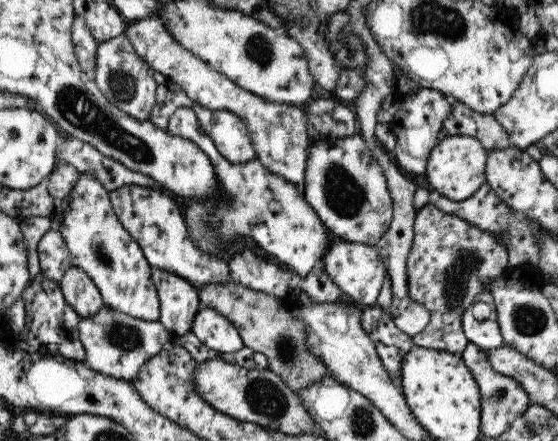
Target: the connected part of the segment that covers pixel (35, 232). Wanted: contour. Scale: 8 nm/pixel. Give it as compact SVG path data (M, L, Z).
M29 217L20 221L21 231L28 248L29 285L34 283L35 277L41 272L37 244L41 236L47 232L51 225L50 217Z

